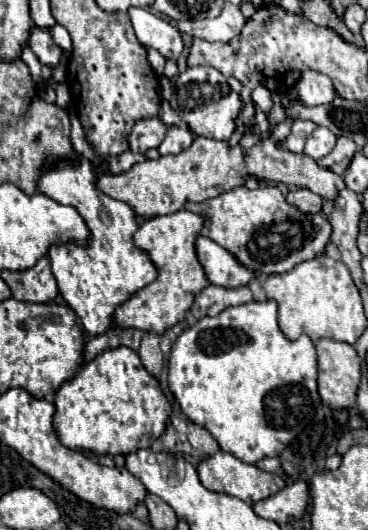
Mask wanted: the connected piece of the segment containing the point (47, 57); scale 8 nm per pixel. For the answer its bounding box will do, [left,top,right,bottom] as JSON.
[29,28,63,68]

